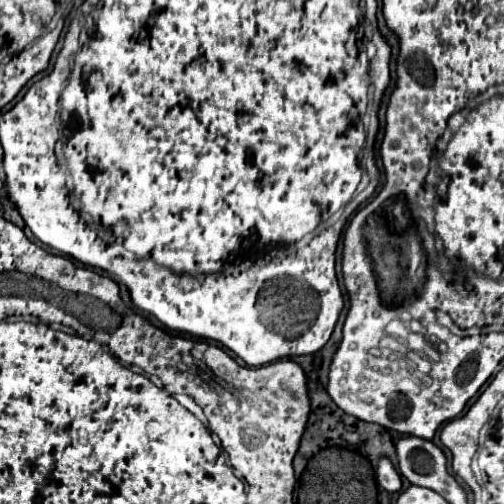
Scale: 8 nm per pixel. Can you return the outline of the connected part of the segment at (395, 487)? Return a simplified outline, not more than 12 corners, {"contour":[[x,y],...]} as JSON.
{"contour":[[388,457],[376,467],[378,487],[398,493],[402,477]]}

